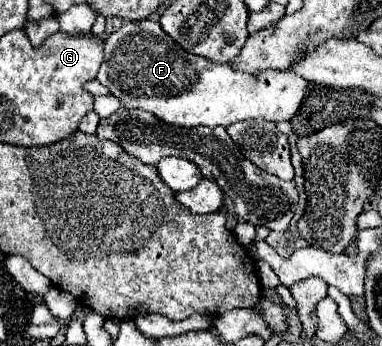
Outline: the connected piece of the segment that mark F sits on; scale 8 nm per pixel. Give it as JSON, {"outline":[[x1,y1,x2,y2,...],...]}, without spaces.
{"outline":[[143,19,137,23,131,21,105,39,105,57,97,73,97,81,109,87,111,95,119,97,123,107,145,109,149,113,155,113,161,121,177,127,229,127,245,119,267,119,273,123,289,121,299,111,305,97,311,95,311,83,303,77,297,77,295,73,273,69,245,73,233,69,231,63,215,63,207,57,193,55,181,49,181,45,177,45,153,19]]}

